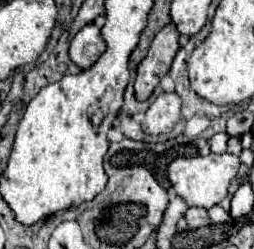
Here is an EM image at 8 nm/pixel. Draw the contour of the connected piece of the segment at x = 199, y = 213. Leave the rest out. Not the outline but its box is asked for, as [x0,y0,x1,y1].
[186,206,210,228]

